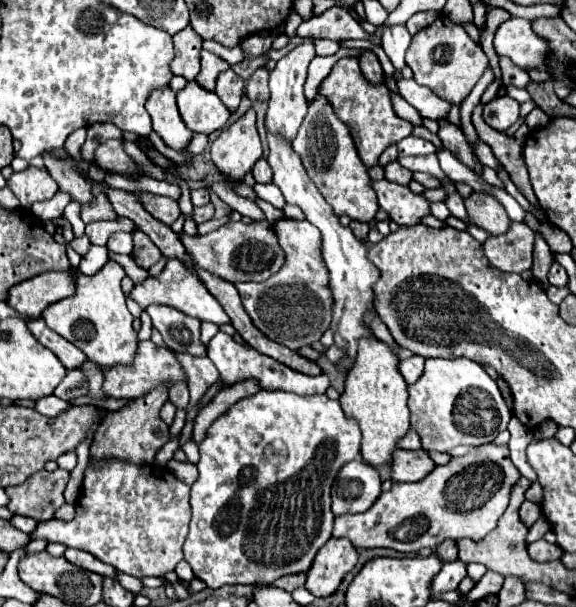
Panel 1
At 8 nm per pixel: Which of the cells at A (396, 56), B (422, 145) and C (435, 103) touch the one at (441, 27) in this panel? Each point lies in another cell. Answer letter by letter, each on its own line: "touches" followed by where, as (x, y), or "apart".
A: touches (407, 50)
B: apart
C: touches (432, 91)

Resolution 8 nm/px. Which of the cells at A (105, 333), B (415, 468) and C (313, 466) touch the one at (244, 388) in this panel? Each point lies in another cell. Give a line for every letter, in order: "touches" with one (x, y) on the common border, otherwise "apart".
A: apart
B: apart
C: touches (225, 411)

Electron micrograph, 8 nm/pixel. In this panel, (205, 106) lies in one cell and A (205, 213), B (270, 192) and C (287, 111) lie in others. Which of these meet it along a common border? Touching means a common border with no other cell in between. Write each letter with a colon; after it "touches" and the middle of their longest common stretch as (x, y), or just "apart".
A: apart
B: apart
C: apart

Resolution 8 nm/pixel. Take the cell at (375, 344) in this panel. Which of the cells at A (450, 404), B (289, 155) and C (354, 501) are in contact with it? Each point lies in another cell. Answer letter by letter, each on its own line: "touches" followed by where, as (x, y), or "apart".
A: touches (408, 406)
B: touches (357, 347)
C: touches (367, 463)

